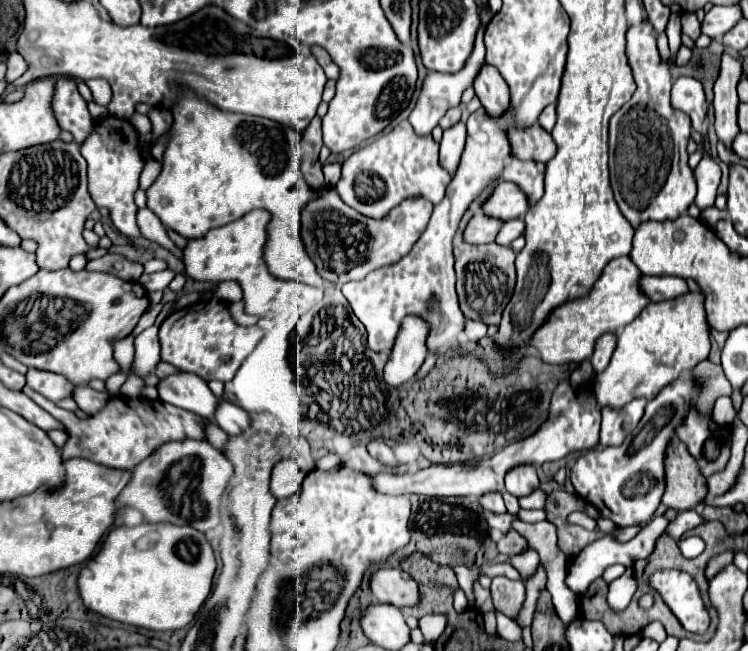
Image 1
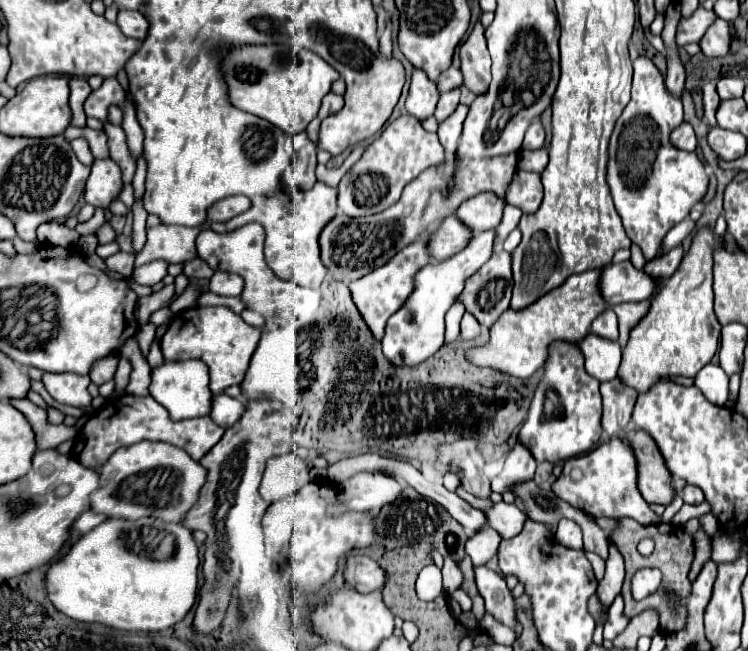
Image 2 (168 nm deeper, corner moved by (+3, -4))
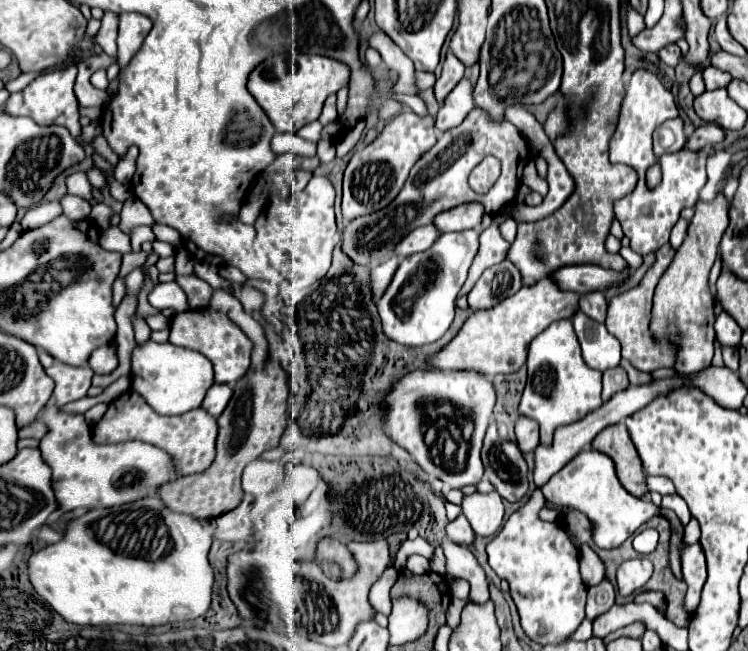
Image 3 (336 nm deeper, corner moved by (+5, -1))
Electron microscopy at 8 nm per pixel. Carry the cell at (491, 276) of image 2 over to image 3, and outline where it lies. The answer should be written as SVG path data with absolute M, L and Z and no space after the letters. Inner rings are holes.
M506 259L496 267L490 267L482 273L474 289L468 293L470 309L488 309L496 303L508 299L522 287L520 271Z

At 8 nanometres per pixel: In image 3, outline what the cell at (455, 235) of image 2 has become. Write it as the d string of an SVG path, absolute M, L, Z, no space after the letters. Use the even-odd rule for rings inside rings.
M428 225L428 227L418 227L416 231L410 231L394 249L394 255L398 259L404 259L408 255L414 255L414 253L420 253L420 251L426 251L428 247L432 247L432 243L436 241L440 233Z

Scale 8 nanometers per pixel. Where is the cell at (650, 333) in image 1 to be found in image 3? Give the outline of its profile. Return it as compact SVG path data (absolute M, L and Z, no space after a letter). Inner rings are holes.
M722 193L712 201L698 201L688 235L654 293L650 331L656 337L678 341L676 371L702 371L704 367L710 367L714 355L714 299L708 287L708 273L716 261L720 239L728 227L728 209L730 199Z

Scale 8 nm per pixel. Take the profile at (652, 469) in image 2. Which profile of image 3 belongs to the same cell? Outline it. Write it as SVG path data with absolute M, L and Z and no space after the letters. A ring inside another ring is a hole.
M616 423L600 431L592 441L592 449L608 455L614 461L618 481L628 493L642 497L648 491L644 483L644 471L640 469L640 457L628 439L628 429L624 423Z

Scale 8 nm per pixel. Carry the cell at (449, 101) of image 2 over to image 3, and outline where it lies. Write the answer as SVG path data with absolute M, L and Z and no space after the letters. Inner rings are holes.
M448 51L446 61L442 65L442 75L434 85L434 93L436 93L436 99L440 103L444 101L444 95L448 95L448 91L452 91L452 87L456 87L456 83L464 77L464 69L466 67L462 65L462 61Z

